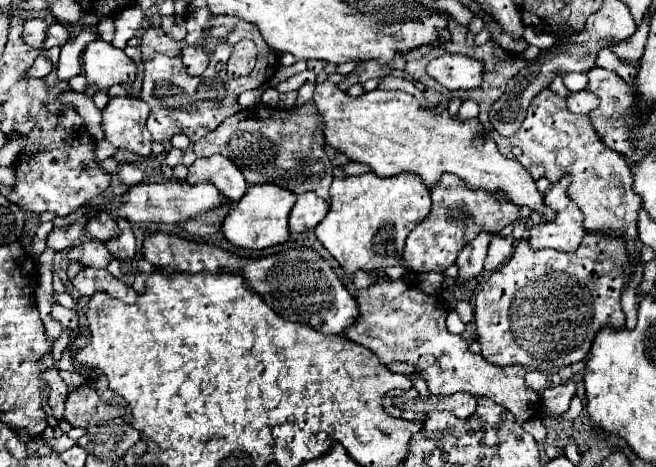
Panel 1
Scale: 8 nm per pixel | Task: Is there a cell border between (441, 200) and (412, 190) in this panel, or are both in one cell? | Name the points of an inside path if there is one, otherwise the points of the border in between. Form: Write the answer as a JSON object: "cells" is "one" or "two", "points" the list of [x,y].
{"cells":"two","points":[[402,259],[406,238],[422,220],[426,219],[426,216],[429,216],[432,207],[430,189]]}

